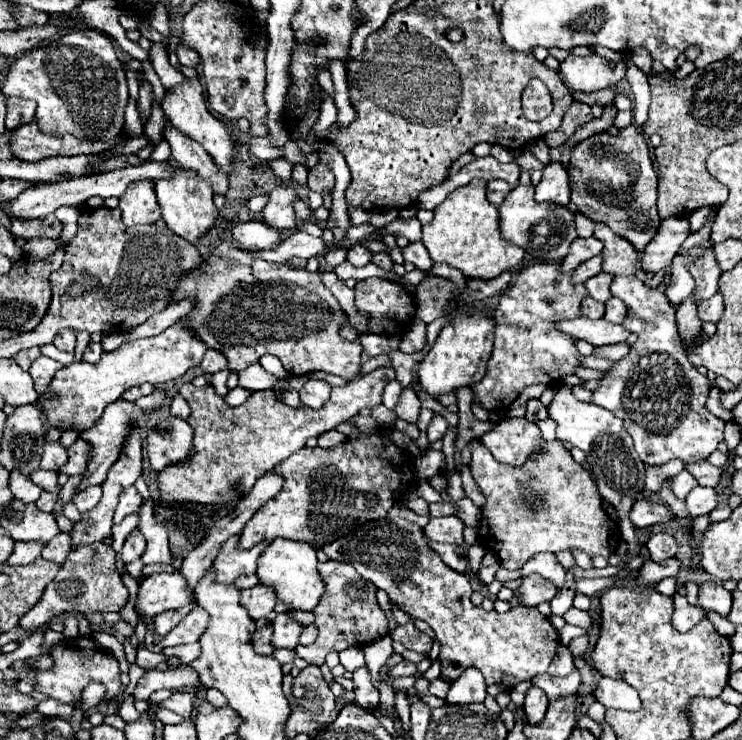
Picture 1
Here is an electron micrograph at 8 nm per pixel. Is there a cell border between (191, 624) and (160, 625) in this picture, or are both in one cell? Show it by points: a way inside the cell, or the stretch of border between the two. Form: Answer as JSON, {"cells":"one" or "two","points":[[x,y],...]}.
{"cells":"two","points":[[158,641],[164,640],[164,637],[174,630],[174,627],[192,611],[194,604]]}

